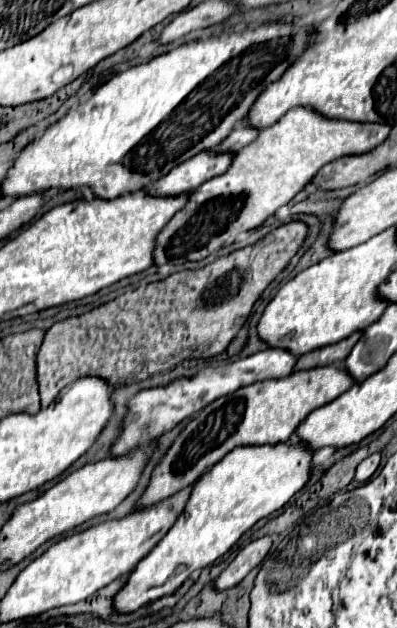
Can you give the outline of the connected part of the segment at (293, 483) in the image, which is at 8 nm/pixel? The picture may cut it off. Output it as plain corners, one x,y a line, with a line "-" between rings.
301,440
231,450
197,480
185,512
151,554
135,566
123,590
115,596
115,608
133,612
175,592
193,570
201,570
221,558
259,518
285,506
309,482
311,472
313,452

